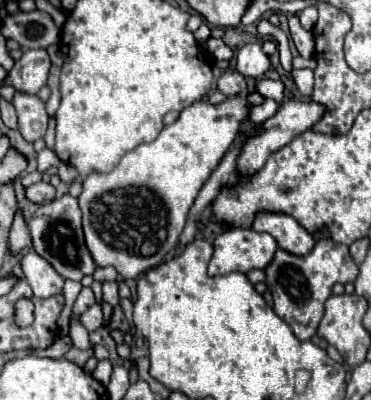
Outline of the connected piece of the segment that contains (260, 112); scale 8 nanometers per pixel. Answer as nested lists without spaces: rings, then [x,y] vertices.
[[[264,99],[260,105],[250,107],[250,115],[252,115],[252,119],[256,119],[256,121],[272,117],[274,111],[276,111],[276,101],[274,101],[274,99]]]

